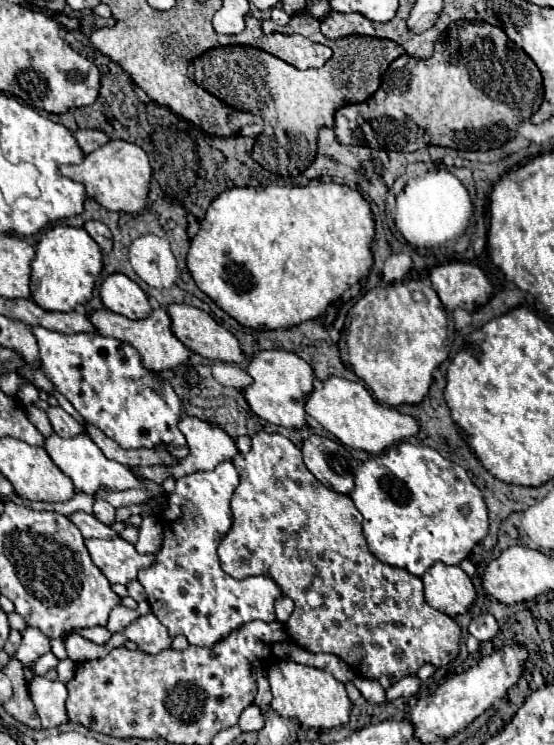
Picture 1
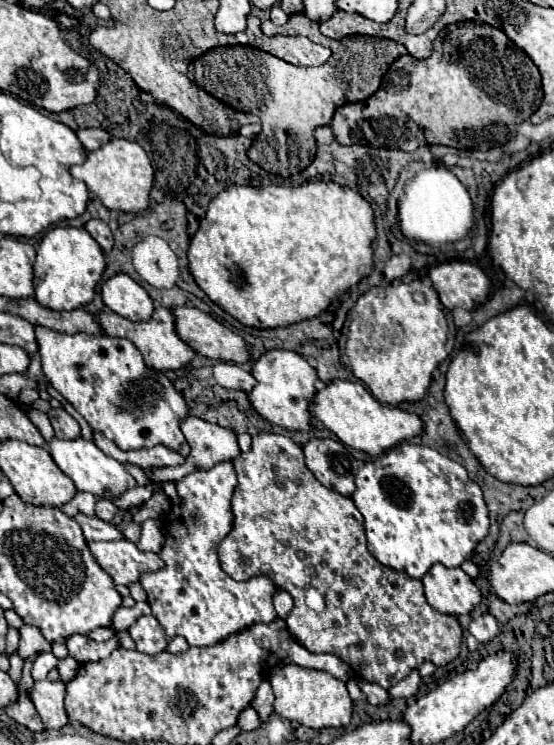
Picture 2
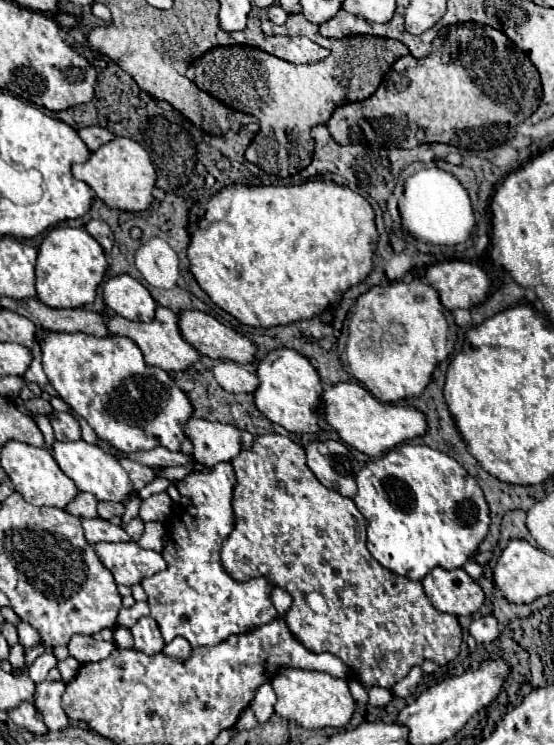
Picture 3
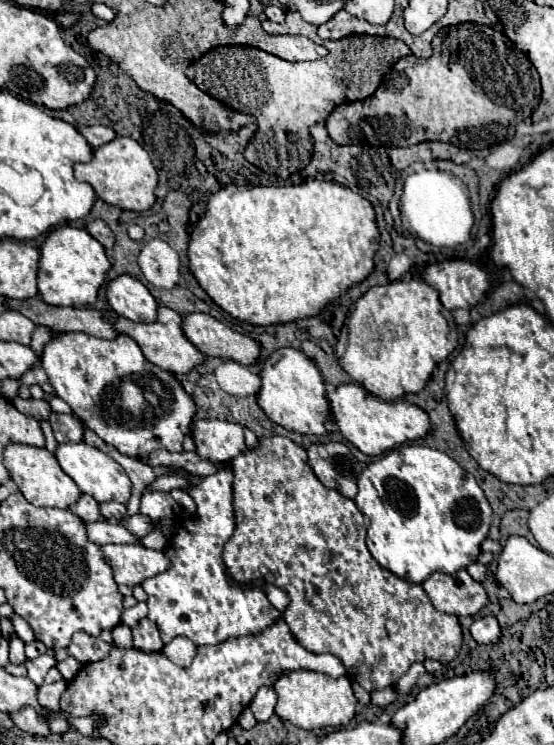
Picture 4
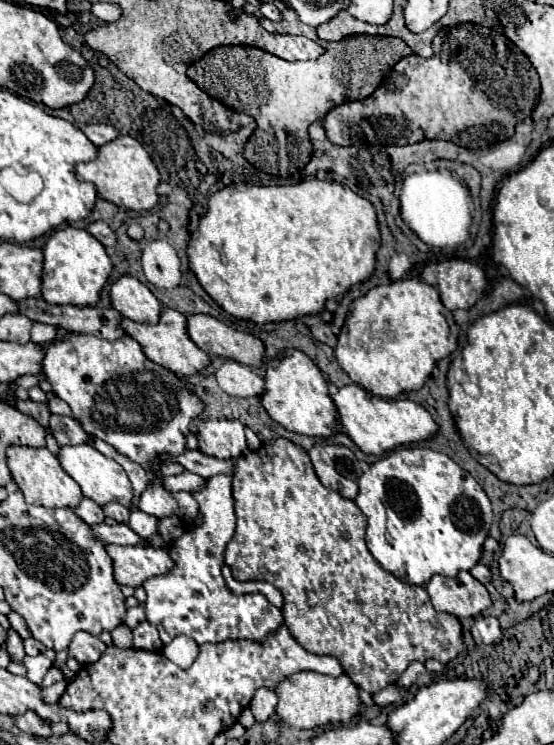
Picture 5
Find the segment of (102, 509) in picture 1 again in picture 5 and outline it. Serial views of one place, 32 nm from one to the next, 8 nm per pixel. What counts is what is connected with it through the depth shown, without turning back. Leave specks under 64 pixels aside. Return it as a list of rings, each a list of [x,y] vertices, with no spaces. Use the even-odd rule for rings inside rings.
[[[112,502],[112,504],[106,504],[106,506],[104,506],[104,514],[106,514],[106,516],[110,516],[110,518],[114,518],[118,524],[126,524],[130,510],[128,510],[128,508],[124,508],[122,504]]]

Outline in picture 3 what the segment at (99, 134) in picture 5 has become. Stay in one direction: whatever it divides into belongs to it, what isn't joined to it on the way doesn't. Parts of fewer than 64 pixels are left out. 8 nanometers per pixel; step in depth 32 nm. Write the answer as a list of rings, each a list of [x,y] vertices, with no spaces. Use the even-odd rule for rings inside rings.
[[[90,126],[90,128],[80,128],[78,134],[82,136],[82,140],[86,142],[86,146],[94,152],[98,150],[102,144],[110,142],[114,138],[114,134],[102,126]]]

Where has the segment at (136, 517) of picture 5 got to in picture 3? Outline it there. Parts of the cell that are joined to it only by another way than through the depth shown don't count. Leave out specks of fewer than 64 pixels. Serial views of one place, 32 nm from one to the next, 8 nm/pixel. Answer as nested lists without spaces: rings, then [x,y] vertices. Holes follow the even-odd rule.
[[[132,518],[124,528],[126,528],[126,532],[132,536],[132,540],[134,542],[138,542],[140,540],[140,536],[142,536],[142,528],[144,528],[144,520],[138,520],[138,518]]]

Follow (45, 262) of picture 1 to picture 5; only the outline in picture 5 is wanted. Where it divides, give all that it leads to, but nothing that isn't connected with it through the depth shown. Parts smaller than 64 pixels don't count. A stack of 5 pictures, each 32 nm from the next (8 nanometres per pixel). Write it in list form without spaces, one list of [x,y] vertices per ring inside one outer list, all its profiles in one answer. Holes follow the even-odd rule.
[[[62,228],[56,230],[44,248],[44,272],[42,272],[42,298],[50,304],[74,304],[94,306],[100,300],[100,292],[112,274],[112,260],[106,248],[86,230]]]

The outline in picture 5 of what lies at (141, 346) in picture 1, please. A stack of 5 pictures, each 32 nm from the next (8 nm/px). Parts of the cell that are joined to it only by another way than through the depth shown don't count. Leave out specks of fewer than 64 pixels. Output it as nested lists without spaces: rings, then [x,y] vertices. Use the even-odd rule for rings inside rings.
[[[162,308],[162,316],[160,316],[160,322],[156,326],[132,322],[126,318],[126,320],[122,320],[122,328],[142,346],[148,360],[172,370],[178,376],[192,376],[210,364],[210,356],[190,340],[188,330],[186,330],[186,320],[188,318],[184,314],[180,314],[178,310]]]

